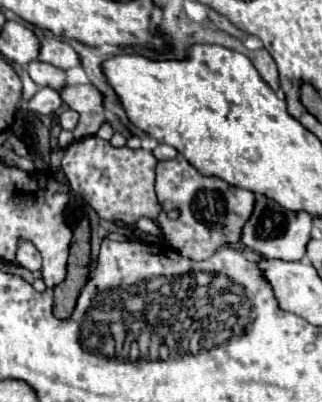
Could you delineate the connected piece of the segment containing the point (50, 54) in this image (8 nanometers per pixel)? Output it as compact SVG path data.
M43 36L39 38L39 44L41 44L41 50L39 50L41 62L49 62L61 70L79 64L79 56L67 42L53 36Z

